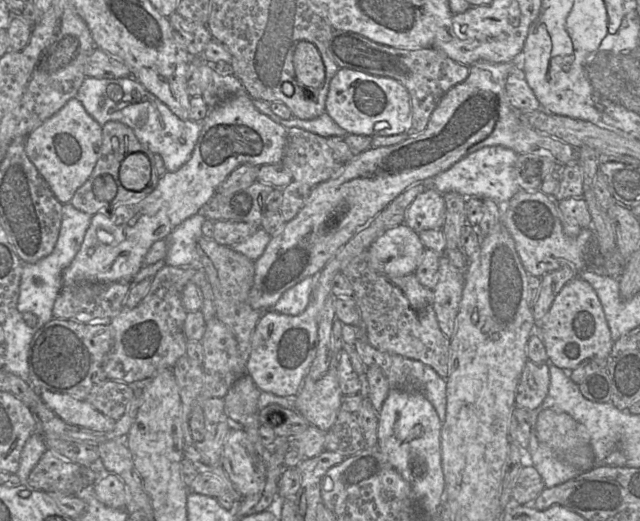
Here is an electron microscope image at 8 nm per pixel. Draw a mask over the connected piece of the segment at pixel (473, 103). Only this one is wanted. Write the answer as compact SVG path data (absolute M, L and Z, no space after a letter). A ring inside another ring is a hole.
M479 61L469 67L468 77L442 97L423 132L387 147L370 147L344 163L330 179L312 187L298 214L286 222L279 235L271 237L264 253L254 261L254 282L248 296L248 302L253 309L270 309L288 289L319 273L361 226L405 189L449 169L474 151L486 146L503 146L517 154L543 152L561 164L577 163L577 149L553 136L540 135L520 121L519 111L509 102L505 89L506 79L513 70L514 62Z

